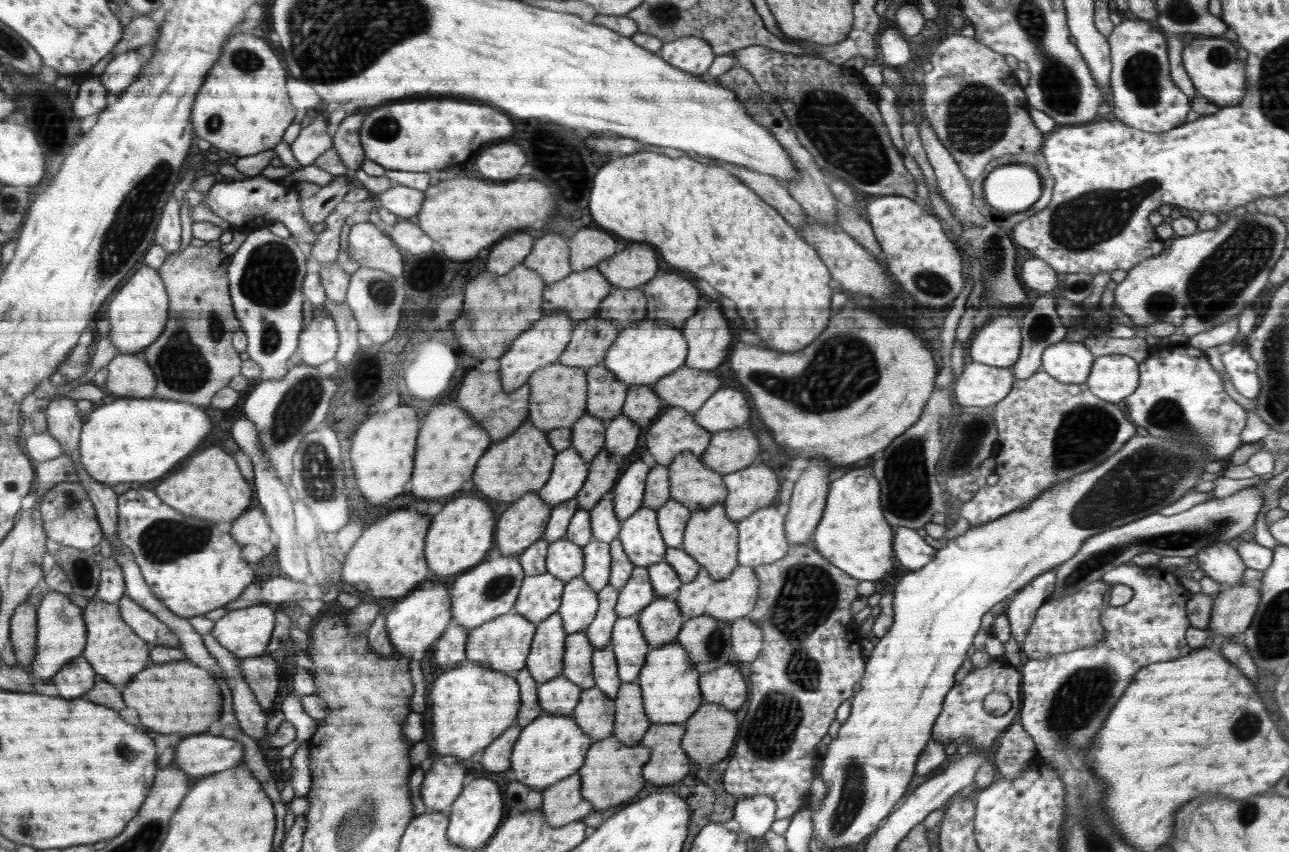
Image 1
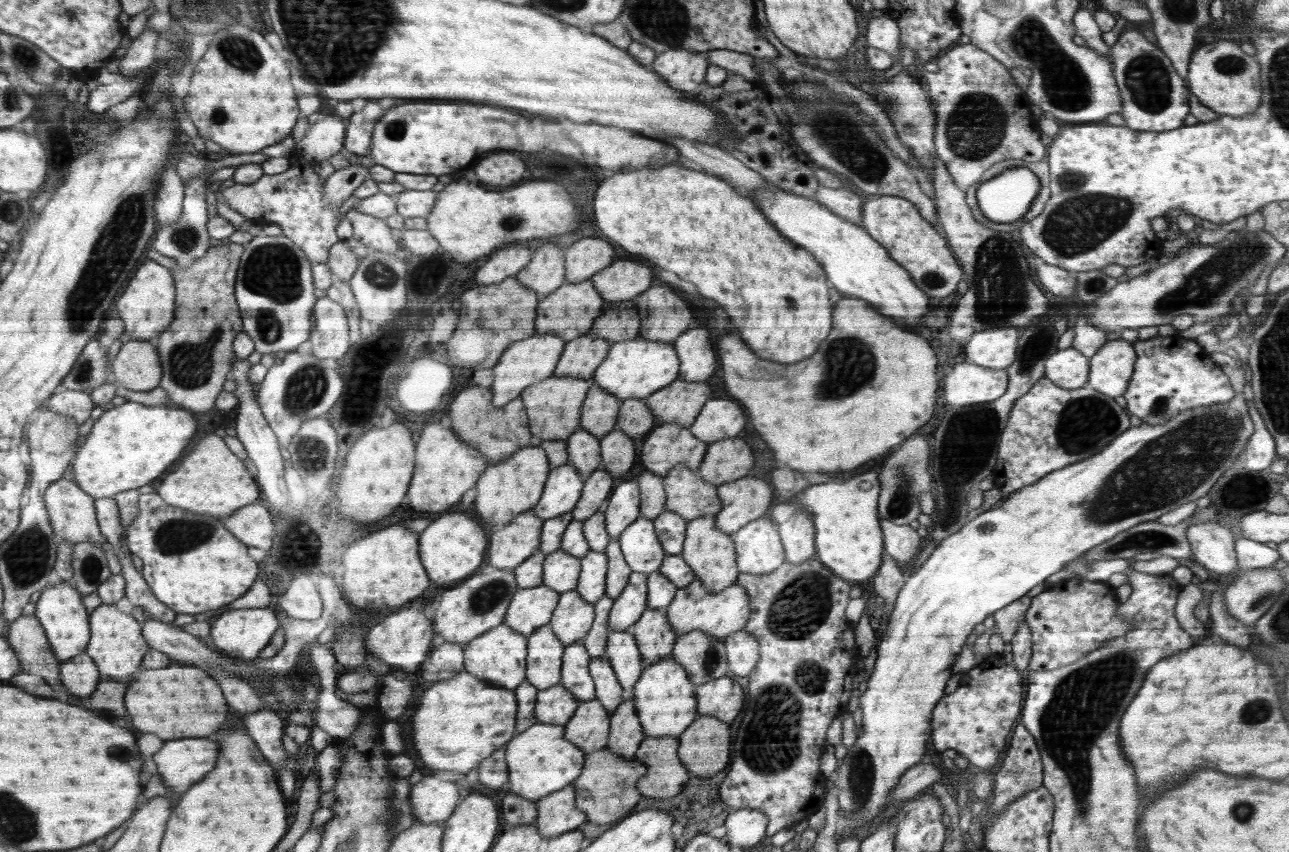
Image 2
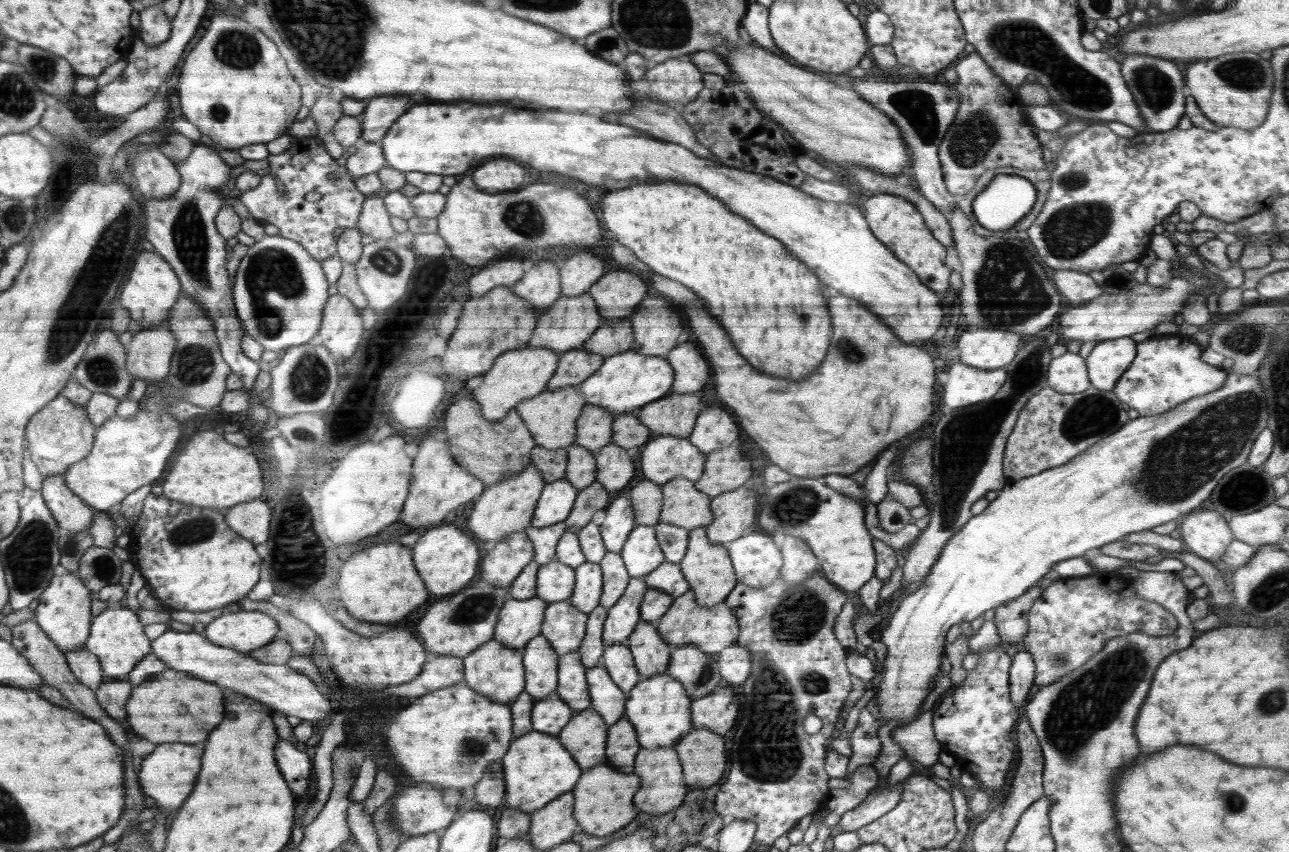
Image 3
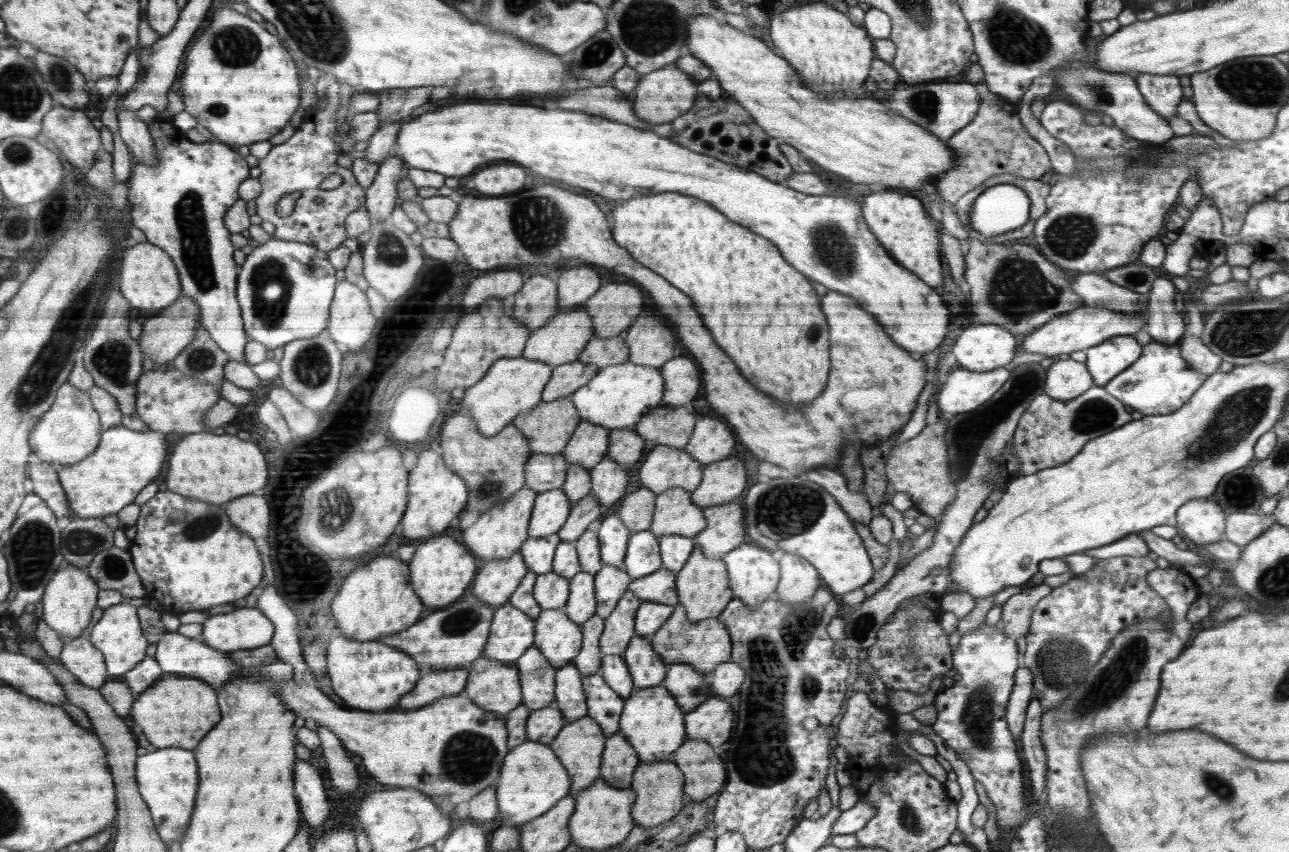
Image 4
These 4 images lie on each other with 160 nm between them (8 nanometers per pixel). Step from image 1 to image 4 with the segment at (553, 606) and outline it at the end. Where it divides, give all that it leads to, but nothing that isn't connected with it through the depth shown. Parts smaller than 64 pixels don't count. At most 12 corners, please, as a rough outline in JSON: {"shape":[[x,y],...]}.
{"shape":[[495,609],[482,654],[515,664],[535,644],[535,620]]}

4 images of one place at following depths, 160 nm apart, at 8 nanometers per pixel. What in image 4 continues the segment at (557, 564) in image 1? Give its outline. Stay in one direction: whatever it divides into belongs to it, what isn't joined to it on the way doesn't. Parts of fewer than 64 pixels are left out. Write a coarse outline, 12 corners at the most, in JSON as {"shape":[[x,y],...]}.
{"shape":[[553,571],[538,574],[533,597],[541,610],[565,607],[570,581]]}

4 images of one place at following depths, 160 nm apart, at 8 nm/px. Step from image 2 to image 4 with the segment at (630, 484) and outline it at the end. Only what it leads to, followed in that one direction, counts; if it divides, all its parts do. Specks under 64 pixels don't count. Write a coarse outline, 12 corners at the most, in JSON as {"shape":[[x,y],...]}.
{"shape":[[617,514],[597,537],[602,564],[624,568],[631,536]]}

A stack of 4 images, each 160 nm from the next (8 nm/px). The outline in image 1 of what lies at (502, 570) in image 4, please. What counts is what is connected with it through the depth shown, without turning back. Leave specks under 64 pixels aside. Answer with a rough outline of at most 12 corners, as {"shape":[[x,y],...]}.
{"shape":[[538,492],[502,508],[495,553],[543,539],[551,508]]}

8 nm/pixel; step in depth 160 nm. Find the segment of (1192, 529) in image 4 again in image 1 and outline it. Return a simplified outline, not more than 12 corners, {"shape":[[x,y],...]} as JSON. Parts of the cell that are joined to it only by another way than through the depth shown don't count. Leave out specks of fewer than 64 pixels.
{"shape":[[1229,544],[1200,549],[1193,558],[1225,588],[1242,585],[1244,561]]}

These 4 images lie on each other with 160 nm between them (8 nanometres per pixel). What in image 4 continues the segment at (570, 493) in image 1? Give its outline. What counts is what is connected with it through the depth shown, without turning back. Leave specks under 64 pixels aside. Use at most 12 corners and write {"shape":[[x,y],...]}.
{"shape":[[561,489],[540,492],[528,535],[556,535],[571,512]]}

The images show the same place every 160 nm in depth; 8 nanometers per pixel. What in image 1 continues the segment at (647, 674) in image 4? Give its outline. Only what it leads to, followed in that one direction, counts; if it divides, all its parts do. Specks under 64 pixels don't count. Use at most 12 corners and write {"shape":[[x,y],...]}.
{"shape":[[675,595],[639,615],[651,649],[675,642],[686,622]]}

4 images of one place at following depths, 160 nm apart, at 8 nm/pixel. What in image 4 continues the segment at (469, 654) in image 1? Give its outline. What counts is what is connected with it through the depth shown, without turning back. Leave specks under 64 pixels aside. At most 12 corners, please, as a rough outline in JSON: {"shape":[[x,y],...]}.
{"shape":[[481,655],[463,692],[507,716],[523,702],[516,664]]}

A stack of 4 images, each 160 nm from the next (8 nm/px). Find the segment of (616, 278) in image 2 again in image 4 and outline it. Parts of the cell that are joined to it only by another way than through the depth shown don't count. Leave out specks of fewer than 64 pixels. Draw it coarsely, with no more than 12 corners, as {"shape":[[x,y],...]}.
{"shape":[[606,282],[584,304],[594,336],[618,336],[641,314],[644,296]]}

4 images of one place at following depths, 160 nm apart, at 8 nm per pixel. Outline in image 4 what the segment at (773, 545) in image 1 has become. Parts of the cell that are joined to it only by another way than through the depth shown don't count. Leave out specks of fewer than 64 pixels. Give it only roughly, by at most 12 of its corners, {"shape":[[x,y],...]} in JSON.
{"shape":[[743,543],[722,557],[734,598],[756,608],[773,596],[779,562]]}

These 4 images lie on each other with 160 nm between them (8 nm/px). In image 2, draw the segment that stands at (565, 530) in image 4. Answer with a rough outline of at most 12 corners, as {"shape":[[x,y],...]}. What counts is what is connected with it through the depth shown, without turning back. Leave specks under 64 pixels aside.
{"shape":[[598,468],[583,484],[573,520],[586,520],[614,490],[607,470]]}

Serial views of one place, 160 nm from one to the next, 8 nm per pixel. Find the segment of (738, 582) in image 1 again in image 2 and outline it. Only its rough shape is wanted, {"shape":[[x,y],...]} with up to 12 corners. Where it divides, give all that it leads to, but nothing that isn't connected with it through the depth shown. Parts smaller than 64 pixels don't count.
{"shape":[[695,578],[666,607],[679,635],[725,639],[750,616],[737,582],[718,594]]}

